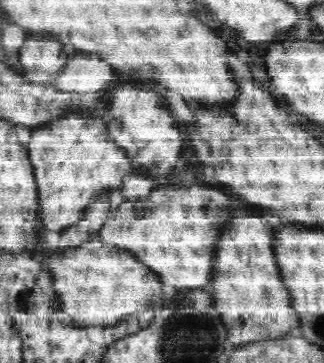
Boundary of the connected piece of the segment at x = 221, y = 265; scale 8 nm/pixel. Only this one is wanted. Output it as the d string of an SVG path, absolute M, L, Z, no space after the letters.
M240 212L240 220L236 220L235 223L232 223L230 227L227 228L226 234L228 236L223 236L222 242L224 244L220 244L220 256L218 256L218 264L215 266L215 274L214 280L212 283L212 288L214 288L215 293L213 294L213 298L215 298L215 309L221 314L224 326L228 331L228 340L234 344L234 346L242 346L242 344L250 344L250 342L266 342L266 340L280 340L286 339L286 336L290 336L292 334L292 330L298 330L302 326L302 316L295 309L294 300L292 298L292 294L290 294L290 290L286 288L286 284L282 282L283 273L282 268L279 265L278 246L274 246L274 242L276 242L276 232L277 232L278 222L276 220L268 218L267 216L248 216L248 214L244 214L244 212Z

